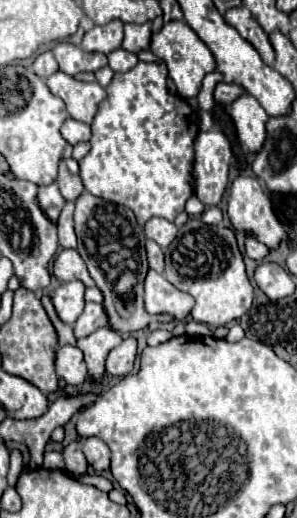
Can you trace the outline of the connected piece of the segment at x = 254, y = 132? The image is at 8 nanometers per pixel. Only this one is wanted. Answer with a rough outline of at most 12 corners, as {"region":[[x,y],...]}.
{"region":[[251,94],[231,102],[239,142],[259,152],[269,118]]}

